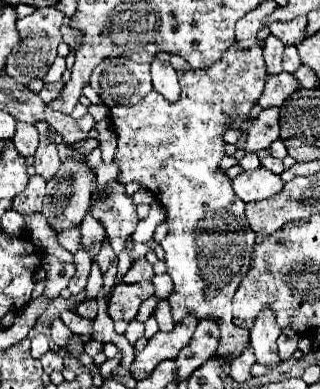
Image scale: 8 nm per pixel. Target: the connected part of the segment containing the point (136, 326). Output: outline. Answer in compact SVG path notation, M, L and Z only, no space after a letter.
M130 321L128 323L128 329L126 329L126 333L124 333L124 337L130 341L130 343L136 343L140 337L144 335L144 323L140 323L140 321Z

